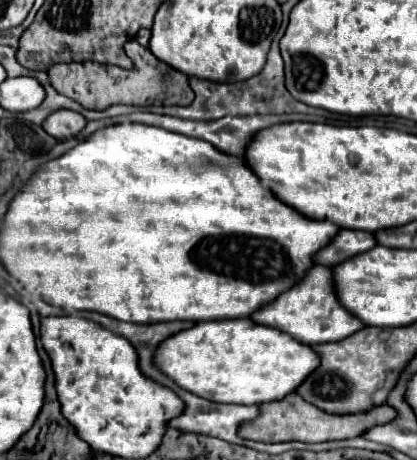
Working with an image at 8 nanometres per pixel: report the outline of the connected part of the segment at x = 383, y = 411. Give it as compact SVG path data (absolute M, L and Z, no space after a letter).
M298 393L286 395L282 401L270 401L266 405L258 405L260 413L254 421L246 421L246 425L238 427L238 435L242 439L262 441L262 443L282 443L282 441L308 441L308 443L320 443L320 441L332 441L332 439L352 439L358 437L362 431L388 423L396 417L396 411L388 405L372 407L368 413L348 413L348 415L332 415L326 413L314 405L308 405L302 401Z

